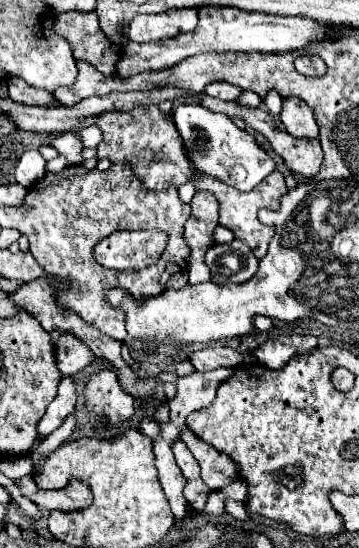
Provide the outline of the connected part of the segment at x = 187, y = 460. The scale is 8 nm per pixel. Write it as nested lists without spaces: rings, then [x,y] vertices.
[[[177,439],[173,445],[173,455],[177,459],[177,465],[181,467],[181,473],[187,477],[187,479],[195,479],[199,477],[199,465],[195,461],[195,457],[191,455],[191,451],[185,447],[185,443],[181,439]]]

